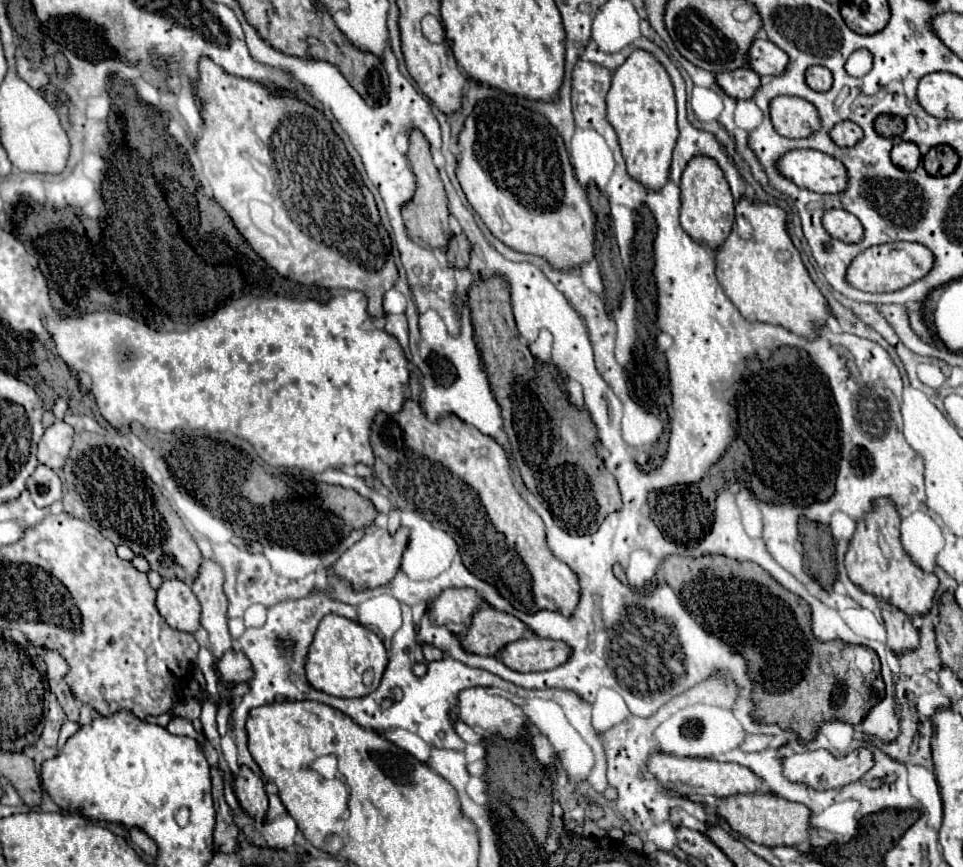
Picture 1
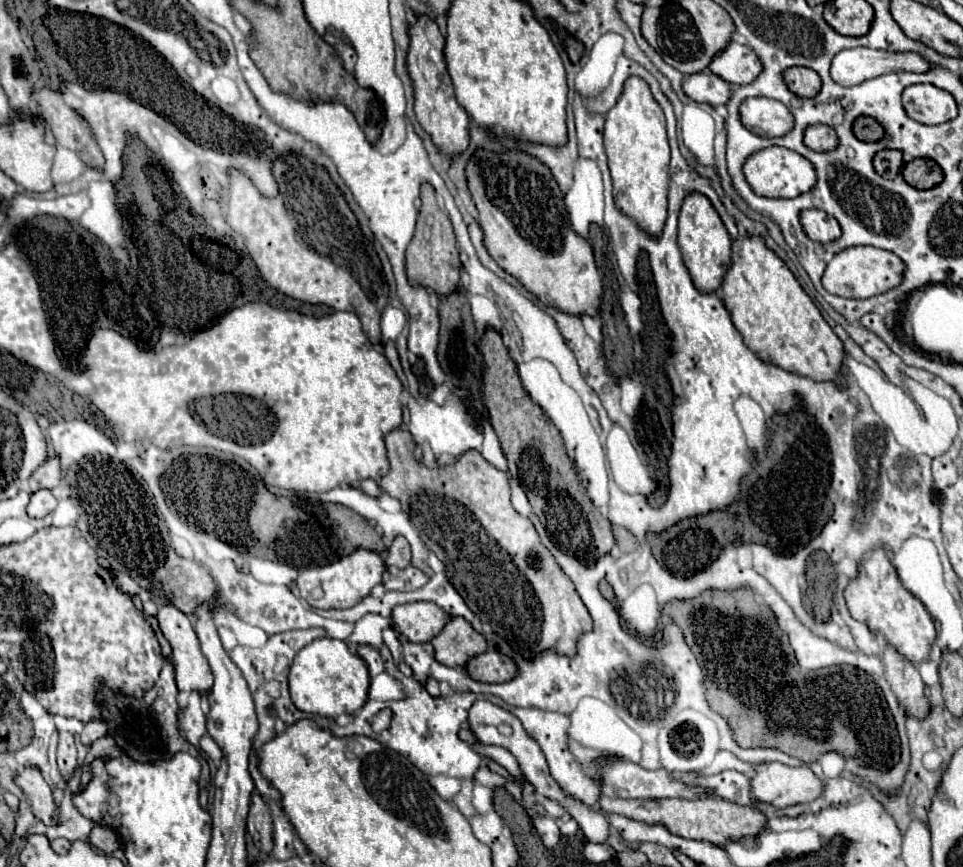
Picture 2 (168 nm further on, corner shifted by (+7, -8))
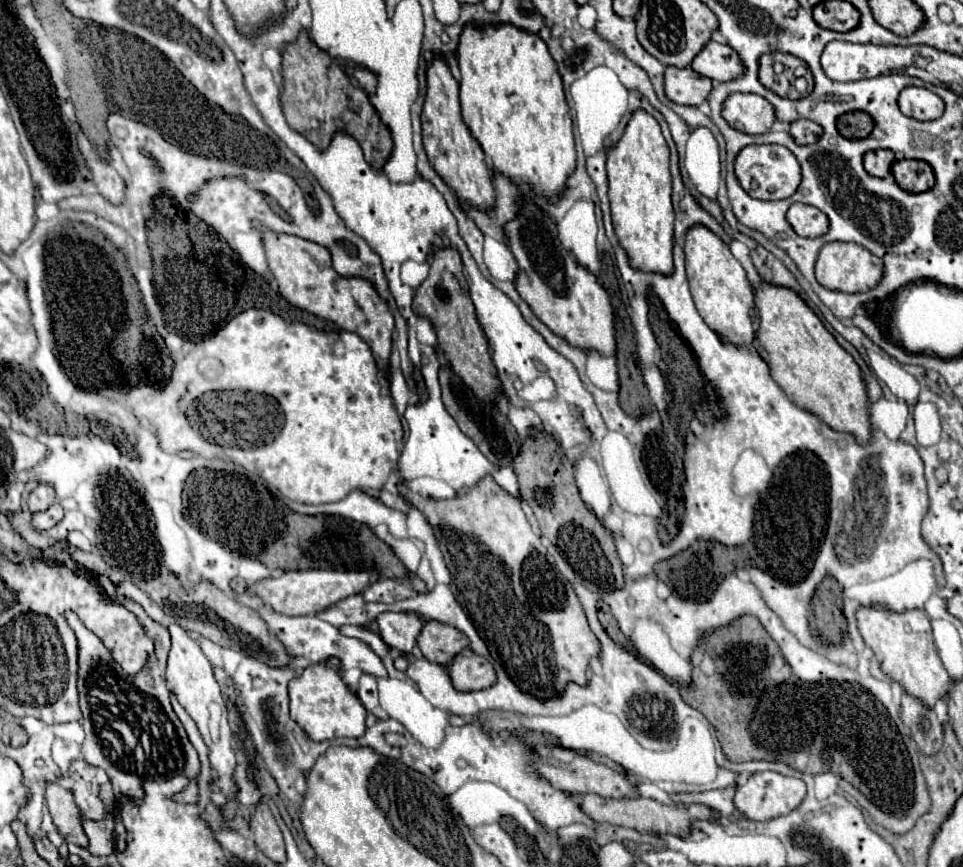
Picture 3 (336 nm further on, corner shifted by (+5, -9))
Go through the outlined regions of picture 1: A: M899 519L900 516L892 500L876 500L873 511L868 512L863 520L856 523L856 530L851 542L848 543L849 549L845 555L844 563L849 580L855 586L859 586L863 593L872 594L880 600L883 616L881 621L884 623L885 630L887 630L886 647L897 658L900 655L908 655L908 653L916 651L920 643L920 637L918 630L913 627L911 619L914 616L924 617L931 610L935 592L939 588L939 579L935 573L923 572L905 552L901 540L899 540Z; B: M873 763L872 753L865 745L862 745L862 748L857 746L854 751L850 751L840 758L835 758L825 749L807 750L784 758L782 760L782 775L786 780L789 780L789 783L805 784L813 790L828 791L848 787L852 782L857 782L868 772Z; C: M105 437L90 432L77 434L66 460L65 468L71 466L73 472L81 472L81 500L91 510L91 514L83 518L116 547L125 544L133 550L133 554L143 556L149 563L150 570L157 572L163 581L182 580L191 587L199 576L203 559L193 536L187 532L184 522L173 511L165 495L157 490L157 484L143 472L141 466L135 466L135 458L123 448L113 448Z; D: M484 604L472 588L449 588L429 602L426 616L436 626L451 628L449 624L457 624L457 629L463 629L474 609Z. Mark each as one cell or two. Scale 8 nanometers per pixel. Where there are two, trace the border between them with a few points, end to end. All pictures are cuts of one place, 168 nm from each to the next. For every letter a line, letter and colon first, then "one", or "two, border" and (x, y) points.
A: two, border (881, 603), (885, 602), (896, 607), (910, 619)
B: one
C: one
D: one

